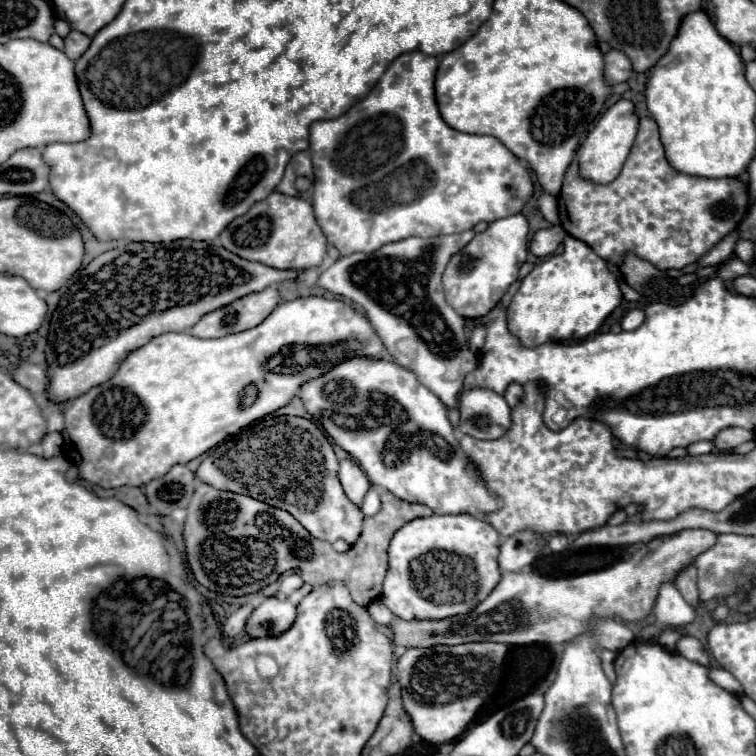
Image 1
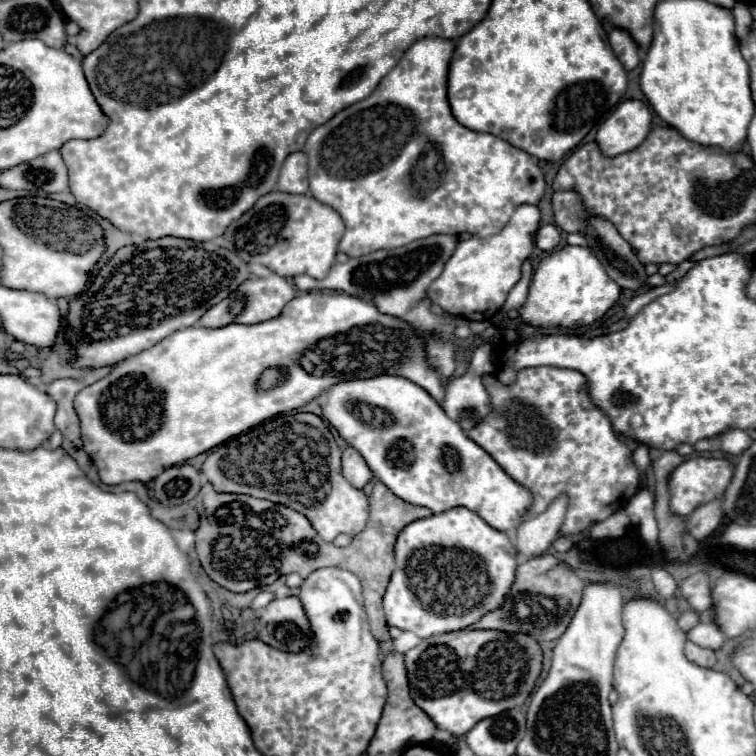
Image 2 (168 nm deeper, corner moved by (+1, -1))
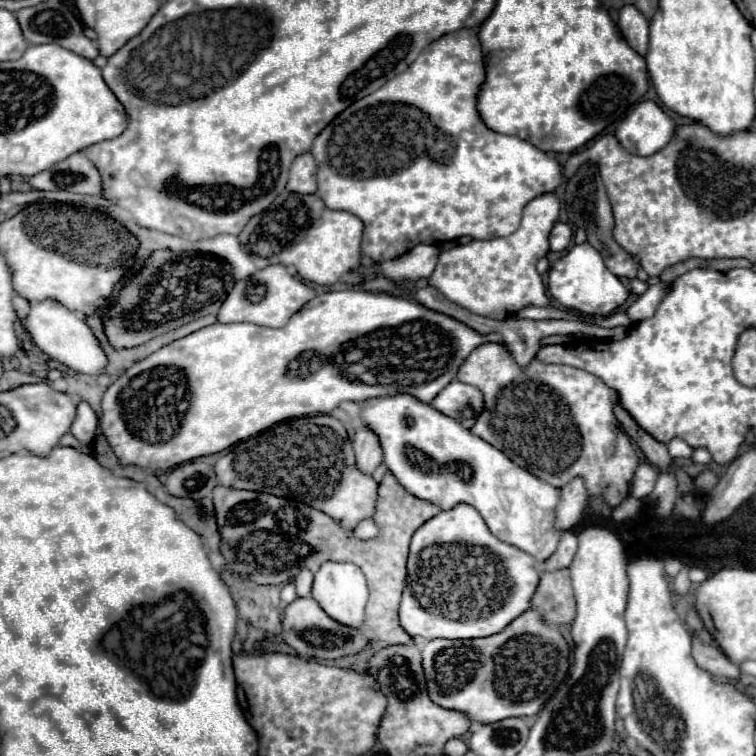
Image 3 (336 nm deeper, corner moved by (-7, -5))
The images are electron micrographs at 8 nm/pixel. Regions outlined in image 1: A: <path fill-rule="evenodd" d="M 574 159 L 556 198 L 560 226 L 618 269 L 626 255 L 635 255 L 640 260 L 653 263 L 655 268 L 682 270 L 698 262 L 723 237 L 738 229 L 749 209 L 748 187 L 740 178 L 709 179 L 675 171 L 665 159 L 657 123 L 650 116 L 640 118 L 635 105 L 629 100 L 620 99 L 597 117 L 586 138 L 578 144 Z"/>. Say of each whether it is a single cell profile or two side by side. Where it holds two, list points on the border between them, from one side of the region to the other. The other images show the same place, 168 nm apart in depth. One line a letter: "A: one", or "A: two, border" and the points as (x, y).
A: two, border (640, 118), (628, 155), (611, 181), (602, 184), (583, 179), (577, 173), (575, 162)

